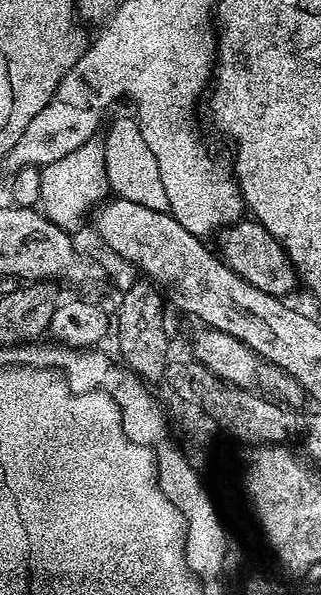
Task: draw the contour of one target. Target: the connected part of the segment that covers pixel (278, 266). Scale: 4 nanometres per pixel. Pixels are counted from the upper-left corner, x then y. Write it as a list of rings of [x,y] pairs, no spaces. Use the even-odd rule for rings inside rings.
[[[243,219],[222,228],[218,234],[220,258],[228,267],[243,277],[264,295],[277,298],[288,298],[296,287],[299,287],[299,276],[296,267],[290,260],[285,247],[261,223],[253,219]]]

